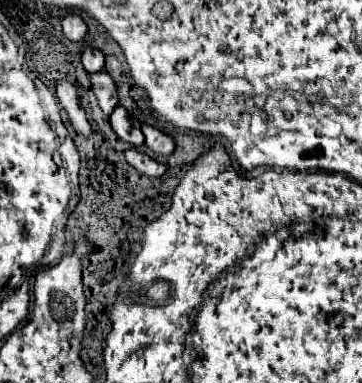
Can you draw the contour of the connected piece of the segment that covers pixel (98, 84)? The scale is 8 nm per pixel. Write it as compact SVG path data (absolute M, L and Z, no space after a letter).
M100 71L96 75L90 75L90 81L92 81L92 91L94 91L104 115L110 117L112 111L116 109L116 105L118 105L116 85L114 85L112 77L106 71Z

